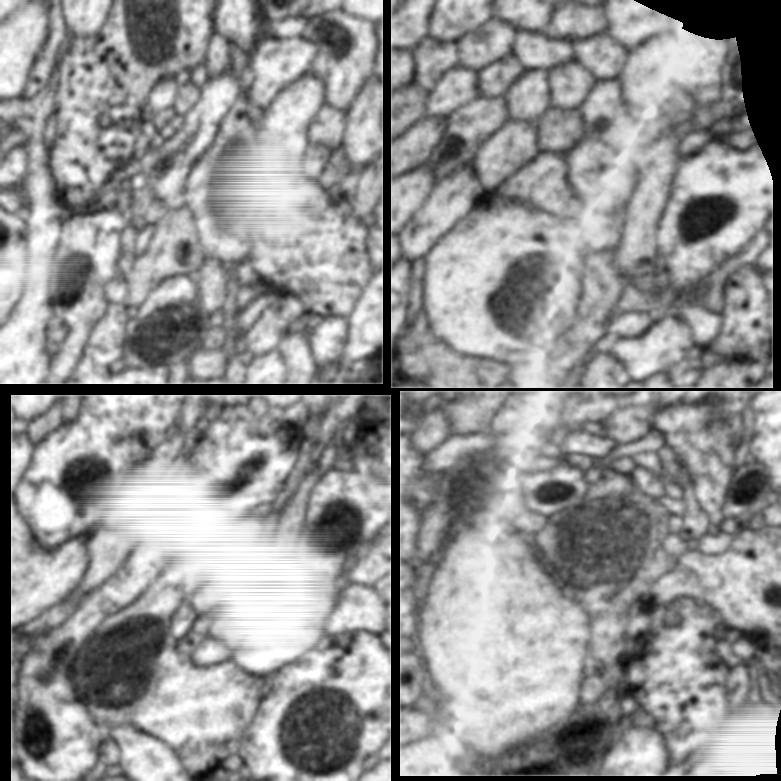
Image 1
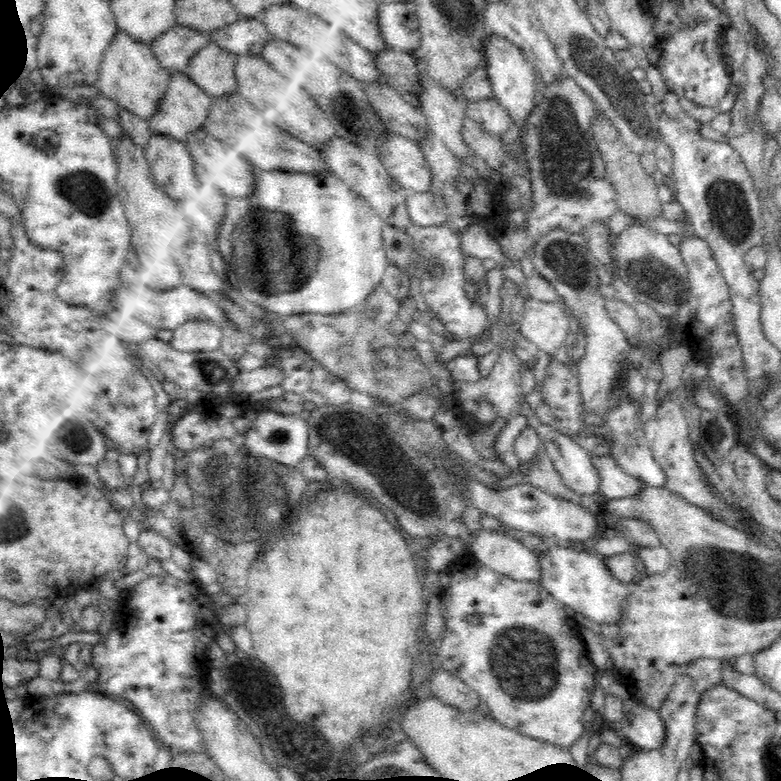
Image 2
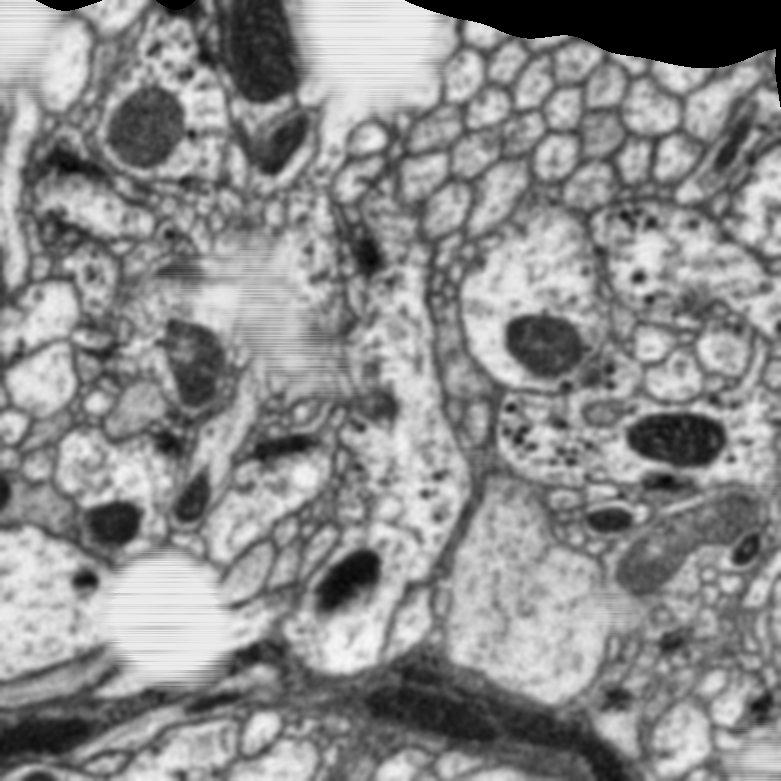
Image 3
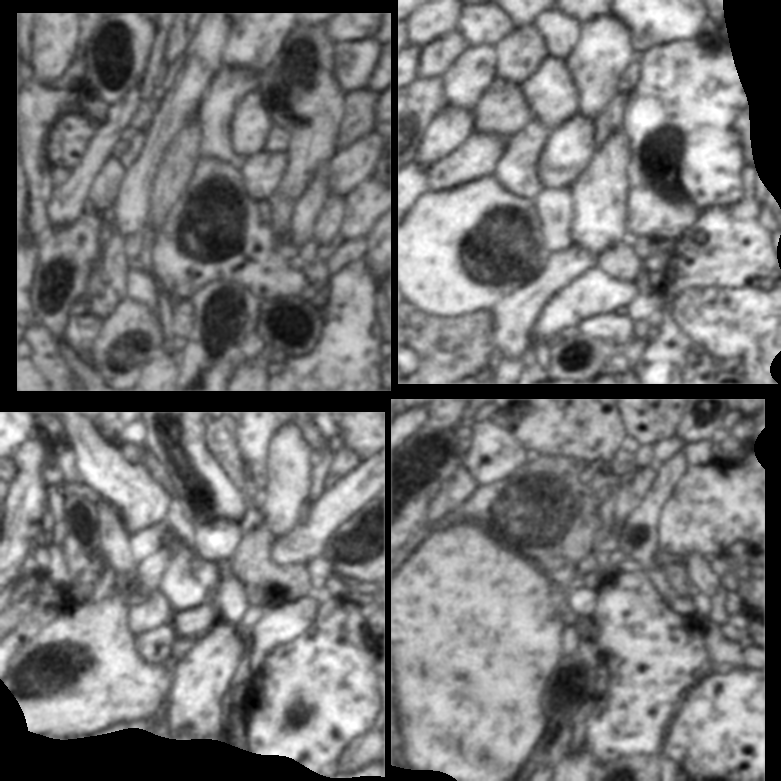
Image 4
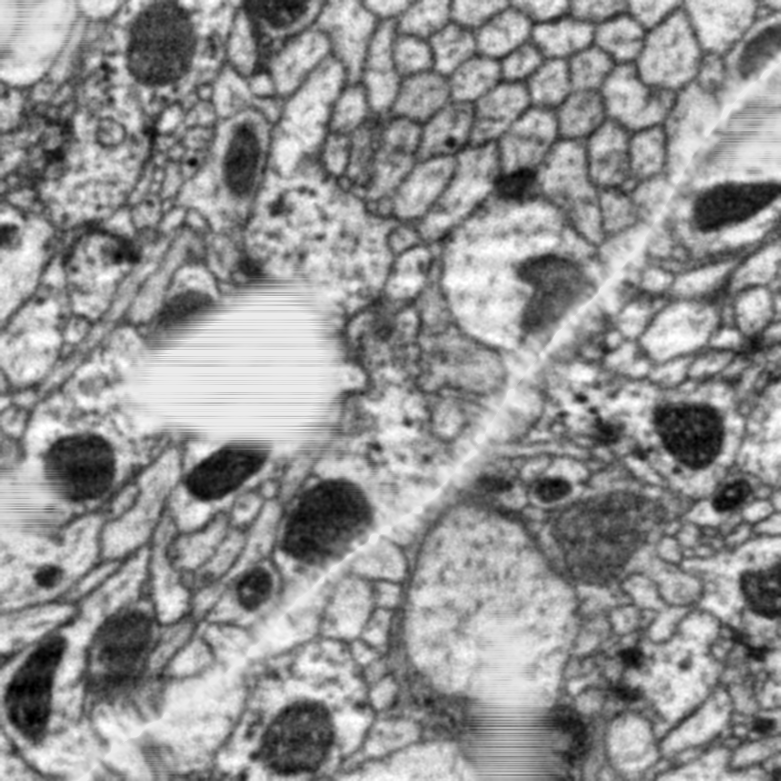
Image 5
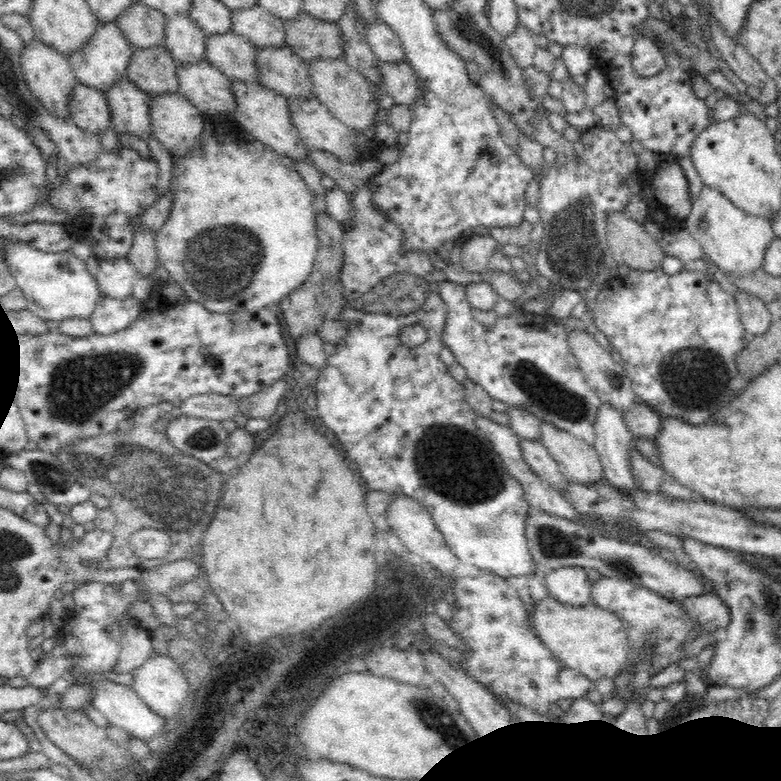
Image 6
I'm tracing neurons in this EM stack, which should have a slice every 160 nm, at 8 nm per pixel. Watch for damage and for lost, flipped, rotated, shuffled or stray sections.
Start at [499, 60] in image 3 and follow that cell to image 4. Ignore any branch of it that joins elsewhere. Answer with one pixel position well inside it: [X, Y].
[434, 19]

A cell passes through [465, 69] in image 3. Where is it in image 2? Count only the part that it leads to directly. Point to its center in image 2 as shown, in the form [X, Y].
[358, 18]

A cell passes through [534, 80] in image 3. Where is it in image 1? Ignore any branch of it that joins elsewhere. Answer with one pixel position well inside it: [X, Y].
[493, 81]

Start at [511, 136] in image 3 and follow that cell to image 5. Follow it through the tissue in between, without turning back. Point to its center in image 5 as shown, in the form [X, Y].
[506, 101]

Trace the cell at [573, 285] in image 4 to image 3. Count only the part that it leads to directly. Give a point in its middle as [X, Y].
[724, 346]

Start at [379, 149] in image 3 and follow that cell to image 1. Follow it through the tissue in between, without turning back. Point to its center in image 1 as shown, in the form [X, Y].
[327, 127]

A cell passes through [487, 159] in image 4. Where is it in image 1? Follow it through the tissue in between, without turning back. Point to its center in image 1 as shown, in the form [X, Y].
[541, 184]

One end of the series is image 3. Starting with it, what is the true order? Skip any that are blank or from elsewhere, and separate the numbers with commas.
3, 6, 5, 1, 2, 4

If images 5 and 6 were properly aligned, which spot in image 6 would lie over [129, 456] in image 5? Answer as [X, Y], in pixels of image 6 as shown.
[649, 383]

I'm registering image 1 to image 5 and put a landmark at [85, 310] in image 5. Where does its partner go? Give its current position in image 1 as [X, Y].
[74, 302]

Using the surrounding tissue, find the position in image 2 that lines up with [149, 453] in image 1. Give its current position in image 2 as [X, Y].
[680, 371]

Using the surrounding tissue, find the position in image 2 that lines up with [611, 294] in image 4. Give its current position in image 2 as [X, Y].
[175, 318]

